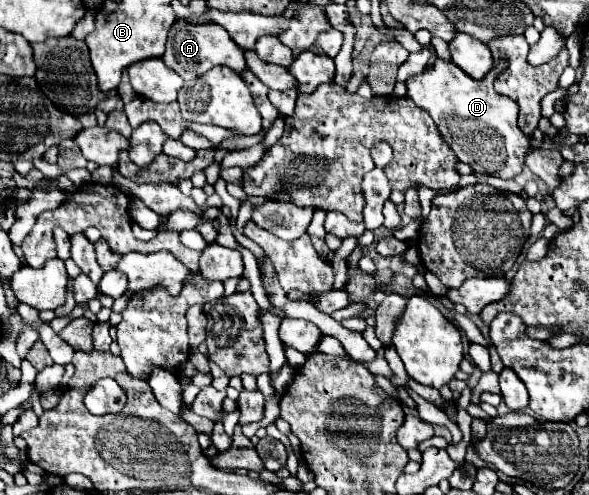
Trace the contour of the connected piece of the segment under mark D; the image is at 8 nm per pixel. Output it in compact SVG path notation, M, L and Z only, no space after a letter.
M438 58L432 70L424 70L420 76L406 80L408 98L428 110L456 158L476 174L490 174L502 180L510 180L522 172L526 152L530 150L530 138L516 124L518 106L510 98L496 94L492 86L497 74L507 68L508 62L503 59L488 73L488 78L476 82L456 64Z

